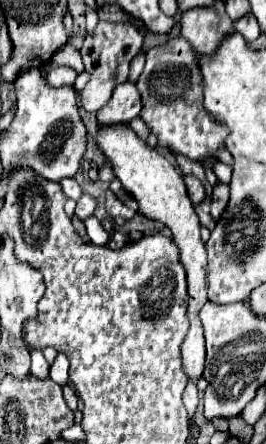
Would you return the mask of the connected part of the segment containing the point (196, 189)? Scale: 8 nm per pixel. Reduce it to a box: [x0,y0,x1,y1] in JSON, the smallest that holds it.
[184,177,204,205]

